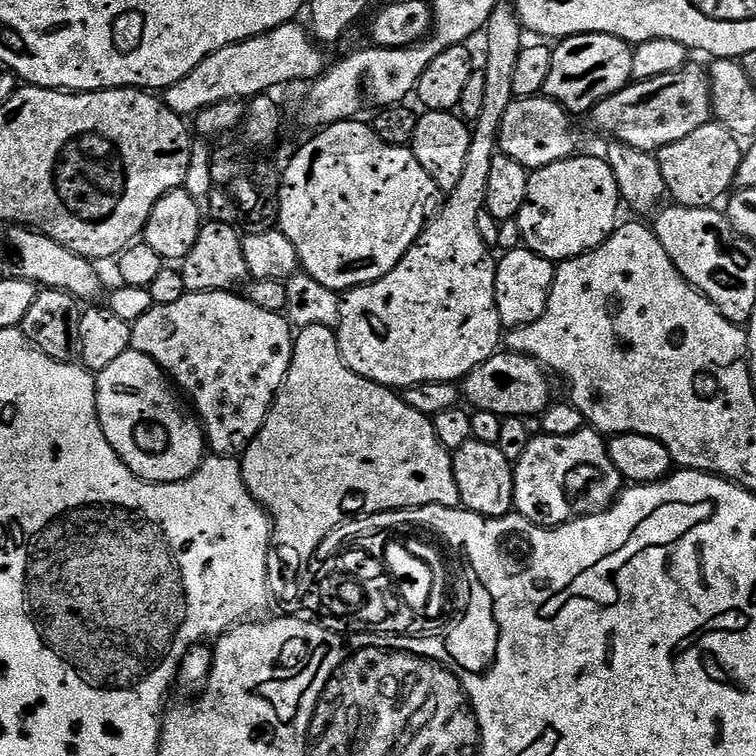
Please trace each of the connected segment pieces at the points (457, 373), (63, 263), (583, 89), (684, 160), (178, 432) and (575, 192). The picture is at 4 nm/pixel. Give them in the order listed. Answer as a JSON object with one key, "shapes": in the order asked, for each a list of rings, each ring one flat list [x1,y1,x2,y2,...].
{"shapes":[[[497,3,495,10,490,14,488,19,488,27,486,29,486,37,488,36,488,53,484,56,484,65,482,71,486,78,486,95,482,98,482,114,478,114,478,118,471,125,470,131,472,141,470,142,470,151,466,154,466,162,462,169,462,178,458,182,458,186,454,186,452,192,447,193,448,200,442,207,431,217,430,223,425,228,423,234,416,239,416,244,410,246,410,250,398,262,398,266,394,266,394,270,390,270,390,274,386,274,380,280,374,281,372,284,364,284,361,288,354,288,351,292,343,293,340,302,340,322,335,329,336,337,340,343,340,357,344,359,350,366,350,370,354,370,362,378,373,380,376,384,383,384,386,388,393,390,403,390,412,388,416,384,425,384,426,382,434,382,435,384,451,384,453,382,463,381,464,377,478,366,482,366,482,362,486,362,490,357,496,355,502,344,502,325,500,323,500,315,496,309,496,265,497,261,492,260,490,248,482,240,478,232,478,214,485,209,486,202,486,185,490,179,490,162,494,162,494,158,498,154,498,141,500,139,500,127,502,126,502,117,506,114,506,106,510,106,514,99,514,66,518,62,518,54,520,49,525,47,525,33,522,31,520,20,516,17,515,7,511,3]],[[11,225,7,229,7,240,14,252,10,262,9,275,13,279,30,281,40,288,58,289,69,292,77,298,84,296,96,296,100,292,100,276,96,273,97,265,93,261,86,260,80,255,74,255,72,251,59,246,49,236,36,232,24,225]],[[610,34,566,36,552,48,550,75,546,78,543,95,559,104,569,114,591,113,598,102,618,94,633,83,632,49,622,38]],[[719,122,698,126,694,134,686,134,682,142,670,142,661,148,658,159,662,166,662,178,668,187,668,196,682,208,710,208,733,191,738,168,745,154,736,133]],[[124,352,122,358,117,358,96,376,96,405,102,434,106,434,106,442,110,442,124,465,150,484,177,484,189,480,206,458,203,427,199,419,184,420,184,412,175,395,177,393,173,385,158,366,158,362,141,352]],[[577,154,529,175,526,202,515,220,521,227,523,247,559,262,584,256,605,244,618,227,620,208,618,182,614,182,614,170,610,170,607,159]]]}

